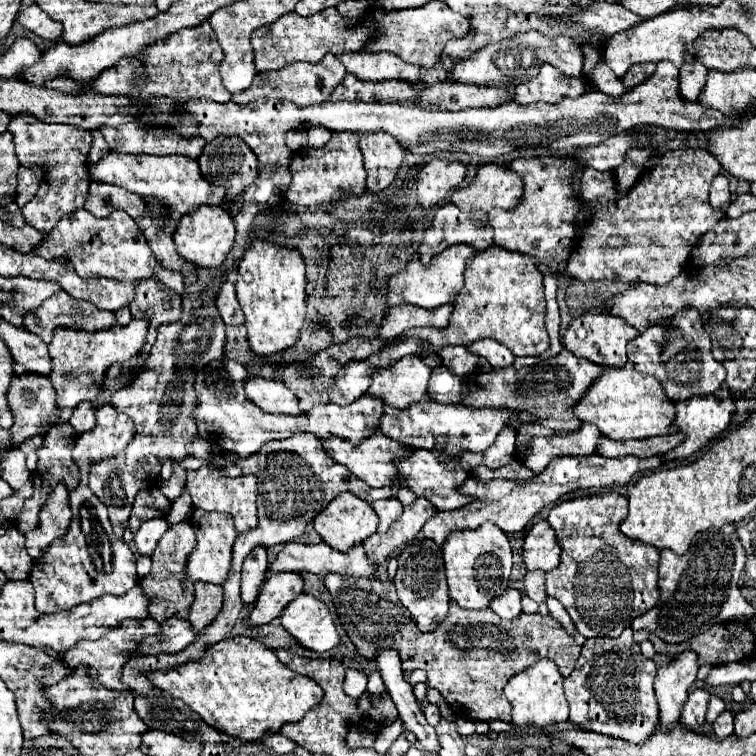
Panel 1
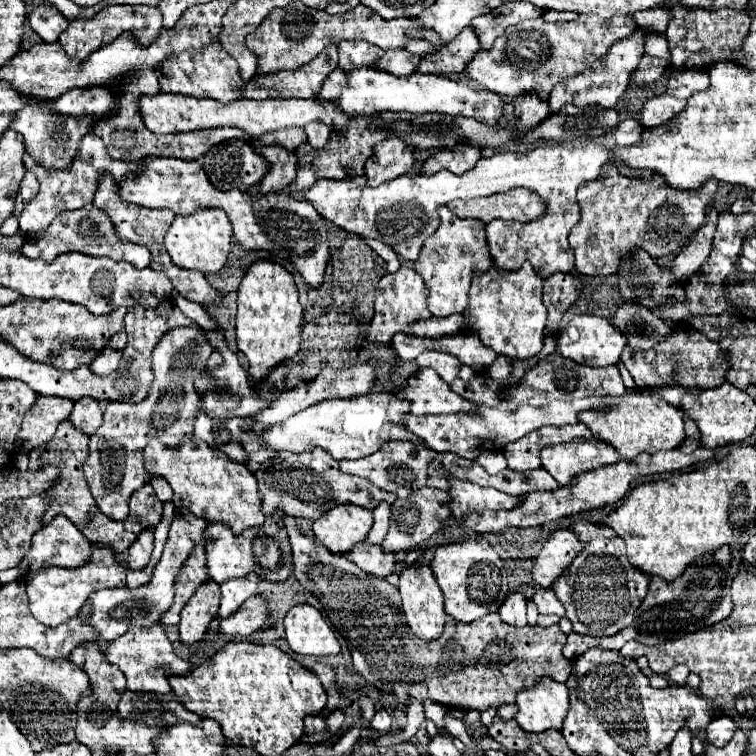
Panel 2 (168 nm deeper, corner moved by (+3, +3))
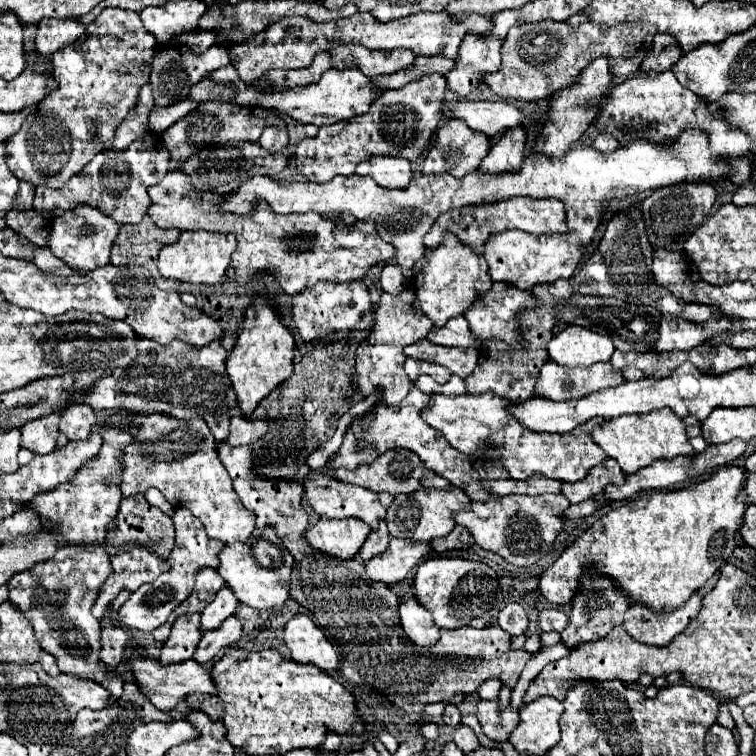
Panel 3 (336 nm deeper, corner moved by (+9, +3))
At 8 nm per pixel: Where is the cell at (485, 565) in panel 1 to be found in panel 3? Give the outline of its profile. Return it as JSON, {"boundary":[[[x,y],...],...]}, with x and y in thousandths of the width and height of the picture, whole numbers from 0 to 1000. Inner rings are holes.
{"boundary":[[[574,737],[553,747],[548,761],[550,795],[571,808],[574,824],[582,832],[606,829],[643,829],[659,819],[664,803],[664,779],[659,761],[643,745],[630,745],[608,737]]]}

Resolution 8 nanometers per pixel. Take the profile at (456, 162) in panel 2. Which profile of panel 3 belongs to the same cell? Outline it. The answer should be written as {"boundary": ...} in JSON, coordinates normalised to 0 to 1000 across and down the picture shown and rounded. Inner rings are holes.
{"boundary":[[[595,157],[595,160],[582,165],[577,189],[574,189],[571,200],[563,205],[561,216],[558,216],[561,231],[598,229],[601,234],[614,234],[614,231],[632,224],[638,208],[643,208],[646,200],[648,200],[648,181],[643,181],[640,176],[632,176],[632,173],[624,173],[614,160]]]}

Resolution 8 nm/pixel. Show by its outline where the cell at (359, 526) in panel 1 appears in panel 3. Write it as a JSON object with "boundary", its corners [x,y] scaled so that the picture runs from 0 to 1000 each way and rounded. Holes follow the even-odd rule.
{"boundary":[[[423,687],[405,705],[405,716],[439,737],[466,739],[489,705],[489,694],[476,687]]]}

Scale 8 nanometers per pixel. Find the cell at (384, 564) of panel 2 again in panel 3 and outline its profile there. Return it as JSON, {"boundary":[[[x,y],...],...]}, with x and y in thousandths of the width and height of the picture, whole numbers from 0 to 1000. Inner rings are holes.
{"boundary":[[[519,710],[516,724],[505,734],[497,734],[479,747],[492,769],[519,774],[534,769],[542,761],[542,755],[553,750],[569,731],[571,724],[566,716],[556,718],[556,716]]]}

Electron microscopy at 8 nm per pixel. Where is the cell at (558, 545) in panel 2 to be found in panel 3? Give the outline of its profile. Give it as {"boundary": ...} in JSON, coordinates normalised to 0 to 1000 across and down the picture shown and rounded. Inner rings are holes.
{"boundary":[[[966,615],[966,618],[950,620],[939,634],[934,634],[934,636],[929,636],[929,639],[913,642],[913,644],[899,647],[899,649],[865,649],[865,652],[849,655],[849,657],[841,660],[841,663],[825,665],[825,668],[820,668],[820,671],[812,673],[812,676],[804,676],[804,679],[796,681],[770,710],[765,710],[765,713],[738,737],[738,742],[735,742],[730,750],[725,750],[725,753],[714,761],[714,784],[717,784],[730,800],[738,800],[738,803],[754,800],[754,795],[759,792],[759,784],[765,782],[770,758],[772,758],[775,753],[780,753],[780,750],[788,750],[796,761],[802,761],[802,763],[810,766],[817,776],[823,776],[823,784],[825,784],[836,798],[847,798],[847,800],[862,806],[865,811],[884,811],[884,808],[889,808],[889,806],[902,803],[902,800],[913,792],[913,787],[915,787],[918,782],[923,782],[923,779],[931,776],[931,771],[960,745],[960,739],[963,739],[966,731],[971,729],[971,713],[974,713],[974,705],[976,705],[976,700],[979,700],[979,694],[981,694],[981,681],[984,681],[984,673],[987,673],[987,668],[976,660],[976,652],[979,652],[979,647],[981,647],[984,631],[987,631],[987,623],[984,623],[981,618]]]}

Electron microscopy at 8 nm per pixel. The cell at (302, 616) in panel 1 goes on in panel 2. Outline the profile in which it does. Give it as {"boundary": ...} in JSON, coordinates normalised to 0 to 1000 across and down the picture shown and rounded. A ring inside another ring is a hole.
{"boundary":[[[389,800],[376,816],[378,848],[389,864],[397,866],[442,866],[450,861],[450,851],[437,832],[429,813],[407,800]]]}

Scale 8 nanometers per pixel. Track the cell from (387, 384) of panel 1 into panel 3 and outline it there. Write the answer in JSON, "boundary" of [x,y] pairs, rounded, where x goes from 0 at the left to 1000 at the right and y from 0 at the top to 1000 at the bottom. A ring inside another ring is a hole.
{"boundary":[[[653,520],[606,522],[606,525],[569,522],[569,536],[563,538],[563,546],[558,546],[558,554],[563,554],[566,562],[579,567],[593,581],[593,586],[608,599],[624,602],[632,594],[640,594],[646,599],[651,594],[659,594],[659,607],[672,615],[668,618],[677,634],[693,636],[706,628],[720,628],[725,634],[767,636],[770,631],[775,631],[775,626],[780,626],[786,615],[794,615],[799,607],[804,607],[802,599],[791,594],[791,589],[780,578],[780,573],[786,570],[786,562],[796,562],[799,554],[783,554],[762,565],[759,570],[743,573],[743,575],[701,570],[701,567],[693,567],[685,560],[685,554],[672,544],[675,536],[683,536],[683,533],[669,530],[669,525],[659,525]]]}

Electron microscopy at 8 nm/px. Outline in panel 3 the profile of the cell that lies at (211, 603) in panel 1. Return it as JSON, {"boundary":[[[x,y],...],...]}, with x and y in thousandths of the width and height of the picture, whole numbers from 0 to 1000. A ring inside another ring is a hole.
{"boundary":[[[262,811],[235,816],[233,824],[228,827],[228,837],[225,837],[222,848],[214,856],[212,877],[225,880],[225,877],[241,877],[241,874],[254,872],[265,843],[267,843],[267,835],[265,835]]]}

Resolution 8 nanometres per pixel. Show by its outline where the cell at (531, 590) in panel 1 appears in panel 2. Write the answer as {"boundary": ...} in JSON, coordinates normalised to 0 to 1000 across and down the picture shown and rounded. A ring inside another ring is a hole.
{"boundary":[[[709,779],[704,787],[704,795],[709,798],[714,811],[733,811],[738,816],[746,816],[746,800],[733,790],[730,779]]]}

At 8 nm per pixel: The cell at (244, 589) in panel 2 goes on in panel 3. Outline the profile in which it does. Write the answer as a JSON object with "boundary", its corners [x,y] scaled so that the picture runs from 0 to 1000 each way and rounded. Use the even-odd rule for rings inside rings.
{"boundary":[[[296,776],[288,784],[288,790],[278,800],[272,800],[272,806],[265,811],[267,813],[267,819],[265,819],[267,837],[278,835],[278,832],[288,832],[299,821],[299,816],[304,816],[312,808],[312,803],[315,803],[315,792],[310,790],[307,779]]]}

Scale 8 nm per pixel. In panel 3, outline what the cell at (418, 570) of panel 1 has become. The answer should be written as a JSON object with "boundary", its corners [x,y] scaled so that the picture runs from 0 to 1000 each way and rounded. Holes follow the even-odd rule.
{"boundary":[[[542,784],[542,795],[526,803],[526,811],[529,811],[529,827],[545,851],[556,856],[569,856],[579,851],[582,832],[574,827],[571,811],[558,800],[553,800],[545,784]]]}

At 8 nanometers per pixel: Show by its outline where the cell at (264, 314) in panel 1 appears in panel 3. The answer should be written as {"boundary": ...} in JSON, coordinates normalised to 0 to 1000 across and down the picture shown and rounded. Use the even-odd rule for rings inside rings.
{"boundary":[[[339,393],[336,403],[325,411],[320,440],[315,443],[310,462],[299,475],[299,493],[307,504],[312,530],[323,552],[331,552],[333,544],[341,538],[341,533],[386,496],[389,491],[386,475],[389,475],[386,438],[370,427],[365,409],[360,403],[352,403],[352,396]]]}

